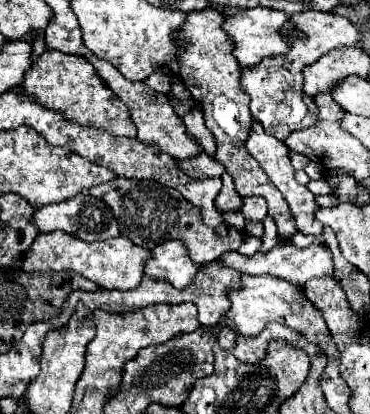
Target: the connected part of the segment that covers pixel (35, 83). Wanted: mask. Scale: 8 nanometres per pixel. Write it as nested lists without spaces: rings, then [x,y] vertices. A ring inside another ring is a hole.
[[[47,50],[25,74],[23,84],[19,86],[21,94],[31,96],[37,104],[61,112],[65,120],[71,120],[79,126],[101,128],[113,136],[135,138],[137,130],[131,122],[129,110],[113,98],[113,92],[99,80],[95,68],[89,66],[85,58],[77,58],[71,54],[63,54],[57,50]]]

